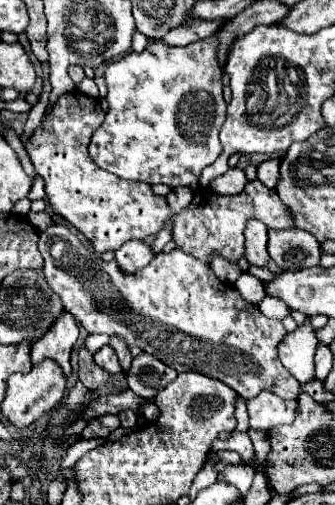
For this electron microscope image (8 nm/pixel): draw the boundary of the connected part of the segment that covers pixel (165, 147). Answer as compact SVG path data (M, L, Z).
M214 36L194 42L190 46L166 46L162 42L148 42L146 50L128 52L118 62L110 62L104 72L108 112L104 122L94 130L90 142L90 158L102 168L124 180L140 180L148 184L166 184L168 188L190 186L192 192L200 188L198 178L222 152L218 138L220 126L226 118L226 102L222 98L222 68L216 60L218 40Z

